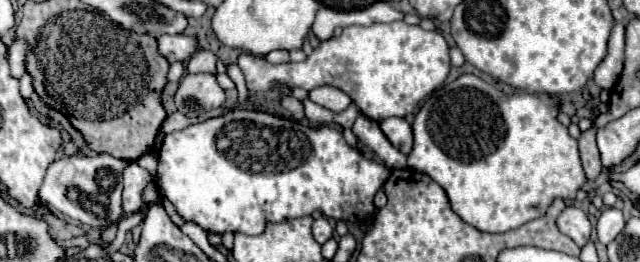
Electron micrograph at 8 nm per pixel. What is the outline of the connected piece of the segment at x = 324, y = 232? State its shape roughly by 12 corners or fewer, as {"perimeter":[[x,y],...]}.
{"perimeter":[[327,218],[313,220],[313,236],[319,244],[331,238],[333,228]]}

